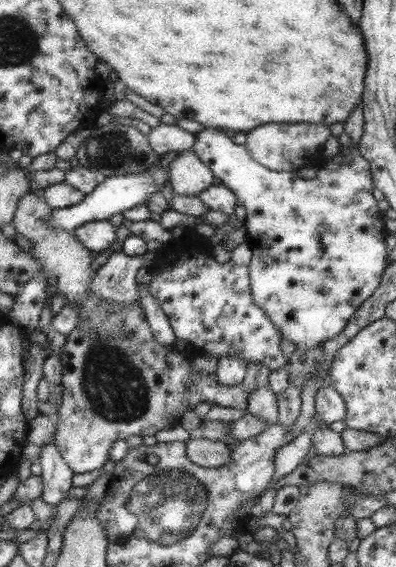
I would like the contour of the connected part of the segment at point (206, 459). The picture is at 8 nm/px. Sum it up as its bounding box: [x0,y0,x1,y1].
[184,436,230,468]

